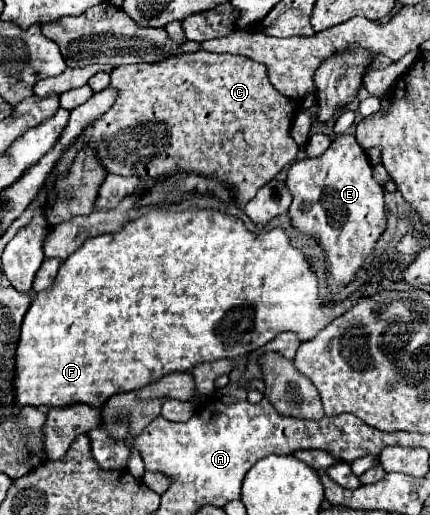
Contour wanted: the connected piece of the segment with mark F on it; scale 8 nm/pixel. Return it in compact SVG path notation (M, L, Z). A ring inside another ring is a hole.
M188 208L184 212L176 210L150 210L148 214L128 222L120 232L112 234L112 240L106 242L106 234L94 236L82 244L80 250L76 250L72 256L68 256L54 280L54 284L42 292L38 292L24 316L20 342L16 348L16 404L18 406L68 406L68 404L88 404L88 406L102 406L106 398L118 392L130 392L138 390L158 378L162 378L168 372L186 372L194 364L200 362L214 362L220 358L236 358L250 354L270 340L274 340L280 332L296 332L300 340L314 338L322 328L326 328L336 316L344 314L356 300L360 300L360 294L354 292L348 298L340 302L320 300L320 282L316 272L310 268L310 260L306 256L306 250L300 246L294 246L292 238L282 226L270 228L268 232L252 232L246 228L246 224L232 214L226 214L218 208Z

